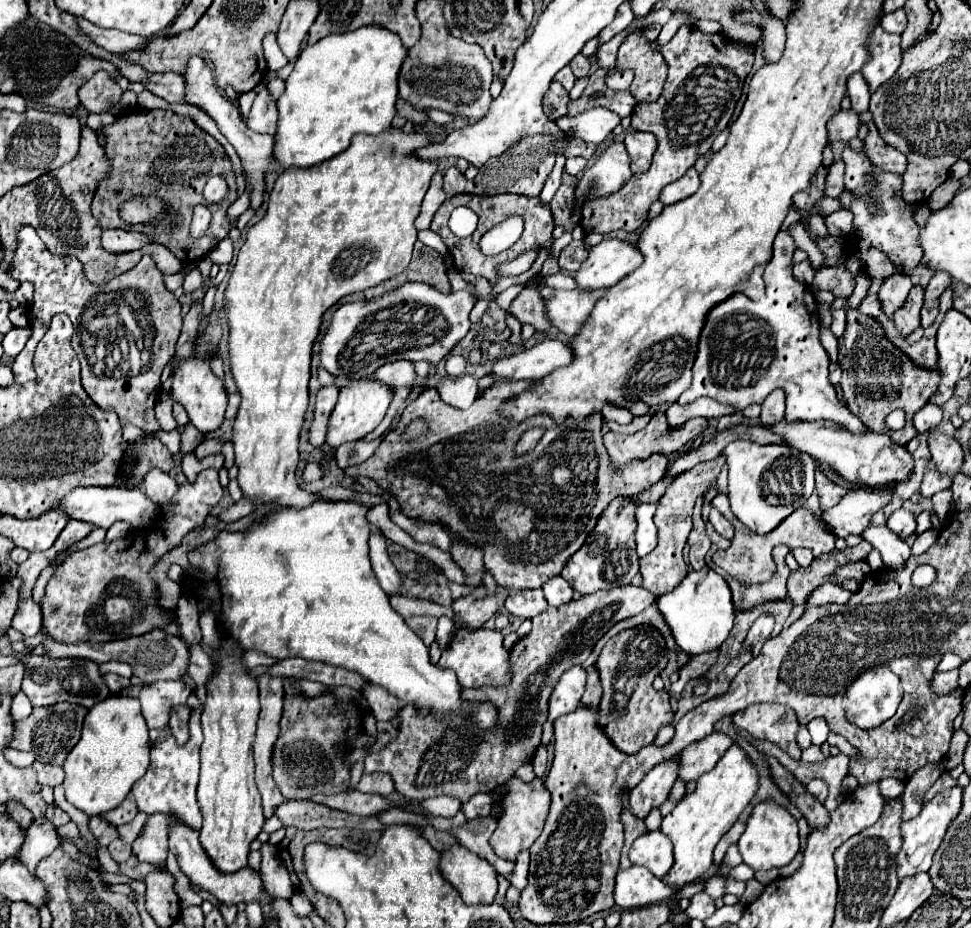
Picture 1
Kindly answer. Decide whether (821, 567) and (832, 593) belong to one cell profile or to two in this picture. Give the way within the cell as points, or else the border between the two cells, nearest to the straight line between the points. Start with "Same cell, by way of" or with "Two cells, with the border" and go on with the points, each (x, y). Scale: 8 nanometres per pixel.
Two cells, with the border (805, 606), (807, 602), (807, 597), (809, 597), (809, 595), (815, 589), (817, 589), (817, 587), (819, 587), (819, 585), (822, 585), (827, 581)

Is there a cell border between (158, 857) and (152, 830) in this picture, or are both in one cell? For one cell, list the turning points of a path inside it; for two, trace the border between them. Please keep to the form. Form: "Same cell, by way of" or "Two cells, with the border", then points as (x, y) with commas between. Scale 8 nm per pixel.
Same cell, by way of (152, 844)

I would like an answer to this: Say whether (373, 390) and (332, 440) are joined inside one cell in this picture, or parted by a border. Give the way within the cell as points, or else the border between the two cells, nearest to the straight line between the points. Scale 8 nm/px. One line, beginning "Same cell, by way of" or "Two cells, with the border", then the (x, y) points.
Same cell, by way of (353, 426)

